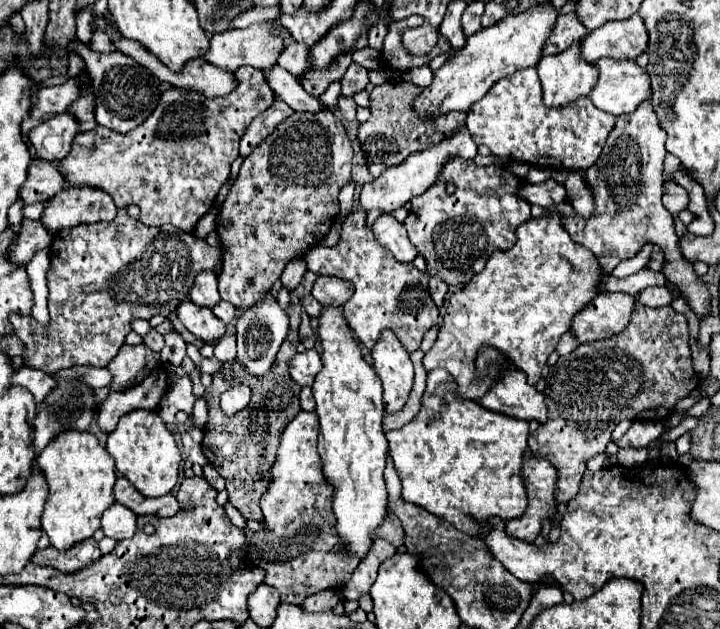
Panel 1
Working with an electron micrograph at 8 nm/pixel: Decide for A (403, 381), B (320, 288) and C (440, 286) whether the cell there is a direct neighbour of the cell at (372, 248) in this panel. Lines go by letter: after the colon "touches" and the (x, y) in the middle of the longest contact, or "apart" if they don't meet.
A: touches (381, 332)
B: touches (344, 278)
C: touches (430, 295)

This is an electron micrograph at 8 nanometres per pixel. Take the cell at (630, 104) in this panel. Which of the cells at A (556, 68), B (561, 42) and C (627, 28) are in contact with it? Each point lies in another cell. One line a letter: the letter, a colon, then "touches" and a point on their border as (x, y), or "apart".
A: touches (596, 79)
B: apart
C: touches (614, 58)

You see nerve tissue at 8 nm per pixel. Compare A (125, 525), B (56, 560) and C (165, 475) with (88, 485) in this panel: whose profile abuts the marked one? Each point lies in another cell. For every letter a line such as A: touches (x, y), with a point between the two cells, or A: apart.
A: touches (103, 512)
B: touches (71, 546)
C: touches (112, 457)

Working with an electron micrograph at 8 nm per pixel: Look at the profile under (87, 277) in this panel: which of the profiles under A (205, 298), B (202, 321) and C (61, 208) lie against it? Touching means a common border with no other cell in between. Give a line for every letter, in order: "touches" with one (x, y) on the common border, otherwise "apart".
A: touches (195, 278)
B: touches (181, 303)
C: touches (87, 223)

